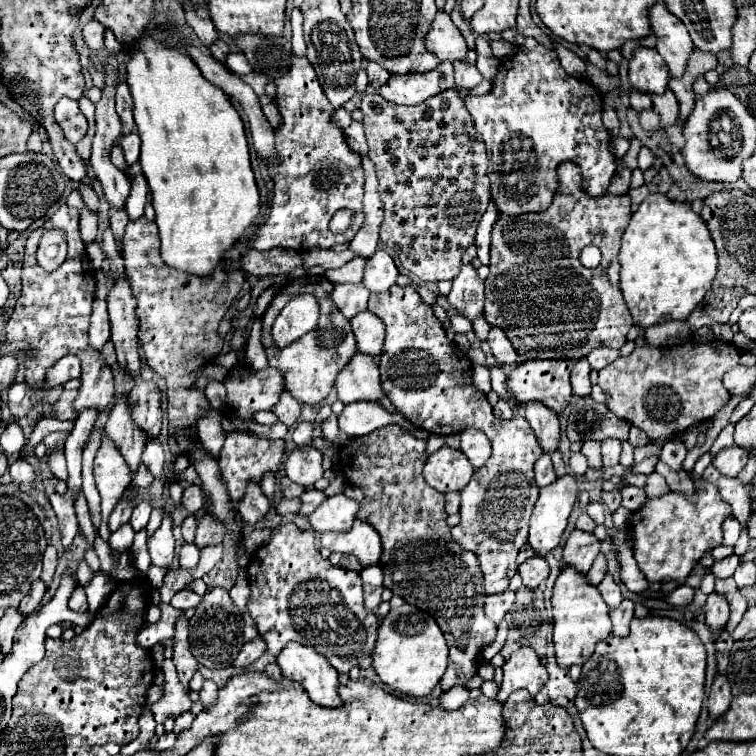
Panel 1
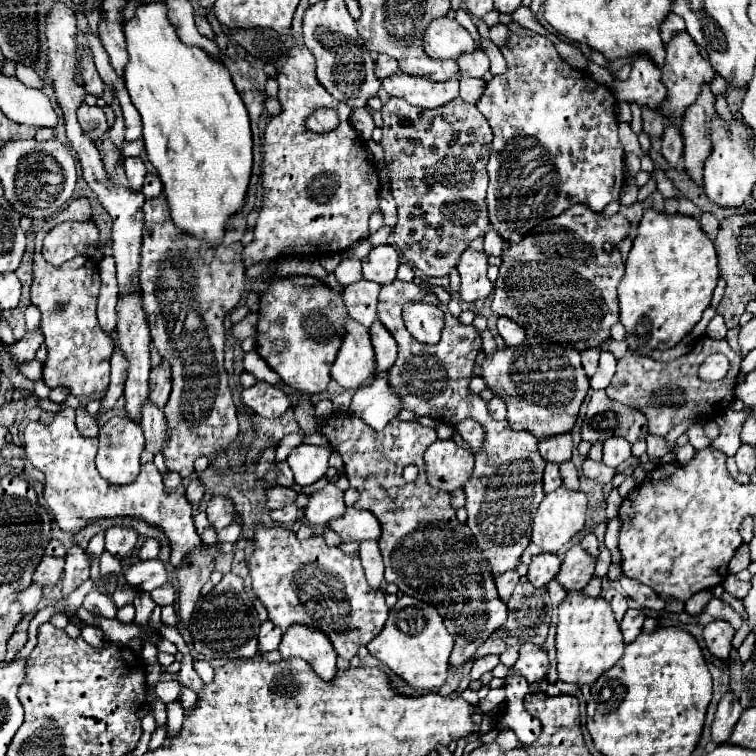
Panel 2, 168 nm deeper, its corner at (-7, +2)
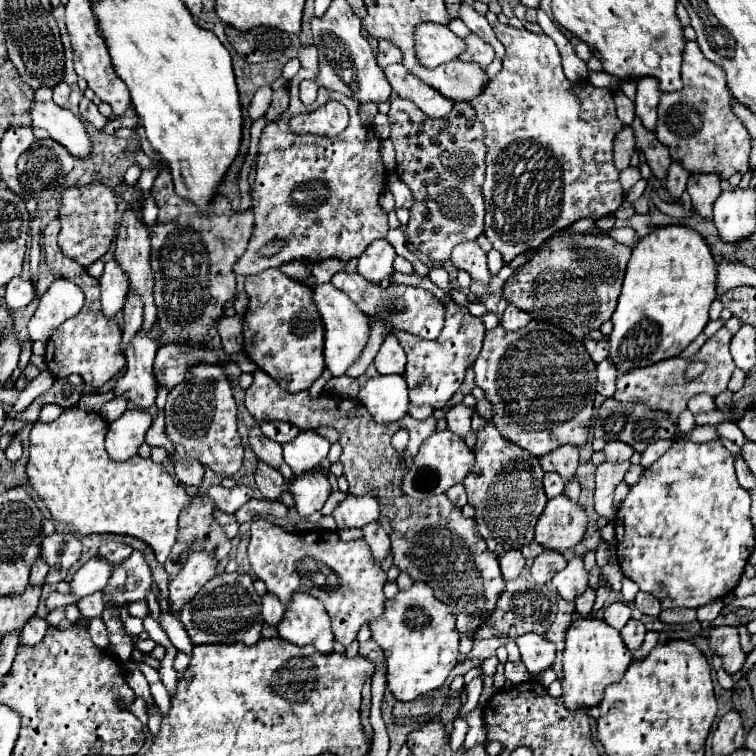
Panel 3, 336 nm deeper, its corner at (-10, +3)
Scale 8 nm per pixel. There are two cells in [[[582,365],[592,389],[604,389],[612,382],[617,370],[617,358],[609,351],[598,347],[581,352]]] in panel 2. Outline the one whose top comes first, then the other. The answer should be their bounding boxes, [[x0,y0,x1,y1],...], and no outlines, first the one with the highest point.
[[581,347,601,378],[589,351,617,389]]

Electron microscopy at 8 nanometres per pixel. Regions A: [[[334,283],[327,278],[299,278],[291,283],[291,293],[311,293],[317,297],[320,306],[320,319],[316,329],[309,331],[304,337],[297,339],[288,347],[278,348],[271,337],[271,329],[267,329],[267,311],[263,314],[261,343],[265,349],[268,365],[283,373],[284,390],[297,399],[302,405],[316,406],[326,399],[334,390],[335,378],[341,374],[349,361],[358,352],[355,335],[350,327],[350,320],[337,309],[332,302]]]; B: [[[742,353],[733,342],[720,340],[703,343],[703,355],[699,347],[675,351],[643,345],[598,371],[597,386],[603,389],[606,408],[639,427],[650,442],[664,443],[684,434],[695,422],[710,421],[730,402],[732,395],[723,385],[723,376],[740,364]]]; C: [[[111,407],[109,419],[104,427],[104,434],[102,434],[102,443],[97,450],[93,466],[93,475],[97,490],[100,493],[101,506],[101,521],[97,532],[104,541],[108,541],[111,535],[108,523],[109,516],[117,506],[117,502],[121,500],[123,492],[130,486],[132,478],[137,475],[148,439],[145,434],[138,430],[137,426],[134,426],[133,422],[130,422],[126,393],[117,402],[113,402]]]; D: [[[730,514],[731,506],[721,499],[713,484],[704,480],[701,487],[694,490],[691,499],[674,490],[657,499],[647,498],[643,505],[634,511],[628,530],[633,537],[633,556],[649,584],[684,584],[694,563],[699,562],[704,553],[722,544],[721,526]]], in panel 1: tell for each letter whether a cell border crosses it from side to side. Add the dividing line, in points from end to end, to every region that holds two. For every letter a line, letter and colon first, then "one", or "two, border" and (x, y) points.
A: one
B: one
C: two, border (104, 433), (126, 462), (131, 478)
D: one

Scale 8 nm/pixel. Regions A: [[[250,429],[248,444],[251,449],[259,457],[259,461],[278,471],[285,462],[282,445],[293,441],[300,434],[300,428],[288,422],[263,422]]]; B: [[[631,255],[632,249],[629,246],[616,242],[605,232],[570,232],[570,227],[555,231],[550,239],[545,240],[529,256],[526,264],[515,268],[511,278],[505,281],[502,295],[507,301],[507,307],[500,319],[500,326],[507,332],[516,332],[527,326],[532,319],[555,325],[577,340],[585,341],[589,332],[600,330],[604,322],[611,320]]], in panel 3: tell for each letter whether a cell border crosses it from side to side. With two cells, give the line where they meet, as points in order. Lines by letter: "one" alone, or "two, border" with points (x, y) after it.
A: two, border (260, 425), (260, 431), (268, 439), (277, 441), (281, 445)
B: two, border (507, 305), (512, 304), (519, 307), (532, 318)

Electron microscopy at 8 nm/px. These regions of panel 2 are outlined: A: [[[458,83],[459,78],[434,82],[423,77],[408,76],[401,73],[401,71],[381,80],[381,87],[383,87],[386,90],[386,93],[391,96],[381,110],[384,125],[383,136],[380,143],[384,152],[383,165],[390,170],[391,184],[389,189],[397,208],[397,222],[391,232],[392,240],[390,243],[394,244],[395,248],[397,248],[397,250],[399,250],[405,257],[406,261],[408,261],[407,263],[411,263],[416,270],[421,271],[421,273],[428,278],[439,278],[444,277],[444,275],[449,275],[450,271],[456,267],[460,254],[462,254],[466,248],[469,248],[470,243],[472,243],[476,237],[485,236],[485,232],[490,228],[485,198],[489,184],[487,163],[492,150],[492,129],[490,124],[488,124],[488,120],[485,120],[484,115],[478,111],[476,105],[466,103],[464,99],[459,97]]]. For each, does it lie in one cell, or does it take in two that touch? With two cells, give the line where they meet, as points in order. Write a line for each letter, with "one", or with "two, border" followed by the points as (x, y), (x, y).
A: two, border (391, 96), (398, 96), (409, 104), (426, 108), (442, 106), (458, 97)

